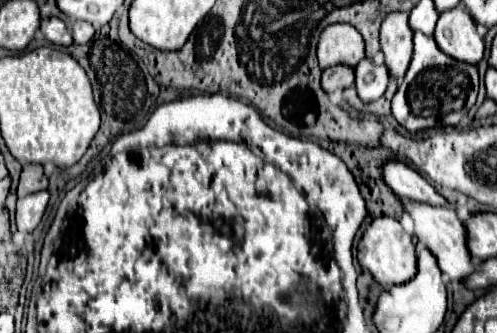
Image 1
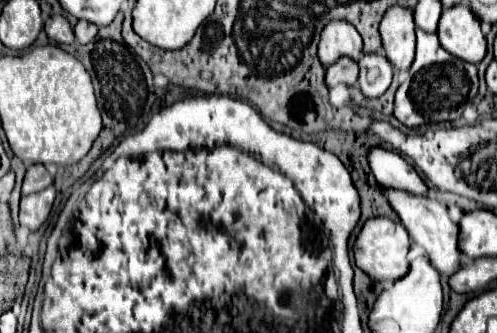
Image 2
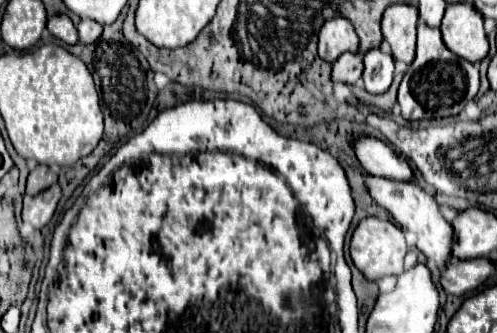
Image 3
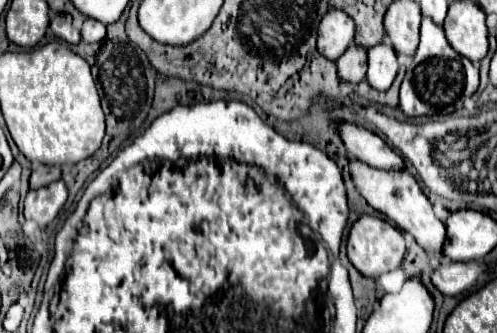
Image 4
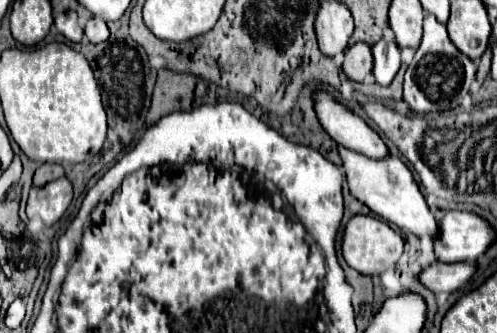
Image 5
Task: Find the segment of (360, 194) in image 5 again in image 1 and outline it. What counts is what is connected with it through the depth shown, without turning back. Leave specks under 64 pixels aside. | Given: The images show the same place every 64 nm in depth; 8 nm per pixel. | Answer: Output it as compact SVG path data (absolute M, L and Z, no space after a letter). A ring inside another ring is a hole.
M402 200L402 204L404 204L406 212L414 220L414 234L438 258L438 266L440 266L444 278L448 276L452 282L464 282L476 270L476 264L472 262L472 256L468 254L468 248L466 248L466 226L456 216L456 210L452 206L450 208L448 206L434 208L434 206L428 206L428 204L410 204L408 206L404 200ZM452 228L456 228L456 232L452 232Z

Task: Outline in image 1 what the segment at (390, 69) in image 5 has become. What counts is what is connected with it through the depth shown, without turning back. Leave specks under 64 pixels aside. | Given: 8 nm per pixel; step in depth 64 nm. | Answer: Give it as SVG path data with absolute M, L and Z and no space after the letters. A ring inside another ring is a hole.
M364 58L358 66L356 66L356 90L358 90L358 98L362 102L374 102L378 100L386 86L388 86L388 68L386 66L374 66L368 58Z

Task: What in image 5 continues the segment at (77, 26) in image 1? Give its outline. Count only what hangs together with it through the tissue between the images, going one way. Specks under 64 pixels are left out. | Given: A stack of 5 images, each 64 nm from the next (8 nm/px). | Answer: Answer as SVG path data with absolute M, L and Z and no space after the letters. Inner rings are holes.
M90 18L90 20L86 22L86 26L84 26L84 36L86 36L90 42L98 44L98 42L108 40L110 32L108 32L108 26L106 26L104 20L100 20L100 18Z

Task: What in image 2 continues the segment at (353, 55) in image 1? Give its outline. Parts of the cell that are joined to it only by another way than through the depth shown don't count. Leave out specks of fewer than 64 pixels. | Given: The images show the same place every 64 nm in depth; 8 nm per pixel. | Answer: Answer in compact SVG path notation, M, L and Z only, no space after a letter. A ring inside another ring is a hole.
M334 20L322 30L318 58L324 64L324 68L328 68L342 56L348 56L354 62L358 62L362 56L362 36L350 22Z

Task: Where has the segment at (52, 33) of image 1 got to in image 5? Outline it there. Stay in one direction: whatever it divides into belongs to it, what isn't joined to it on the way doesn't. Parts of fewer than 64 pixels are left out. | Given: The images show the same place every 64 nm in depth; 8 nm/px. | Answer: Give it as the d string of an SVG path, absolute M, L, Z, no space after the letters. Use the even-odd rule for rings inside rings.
M64 12L56 14L54 18L56 30L66 36L70 42L80 42L82 40L82 28L76 24L76 12Z

